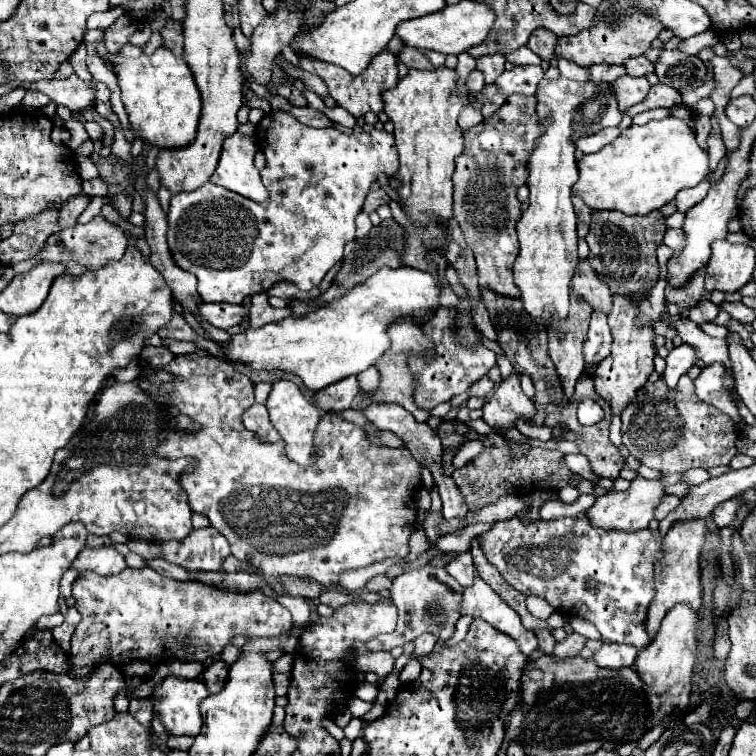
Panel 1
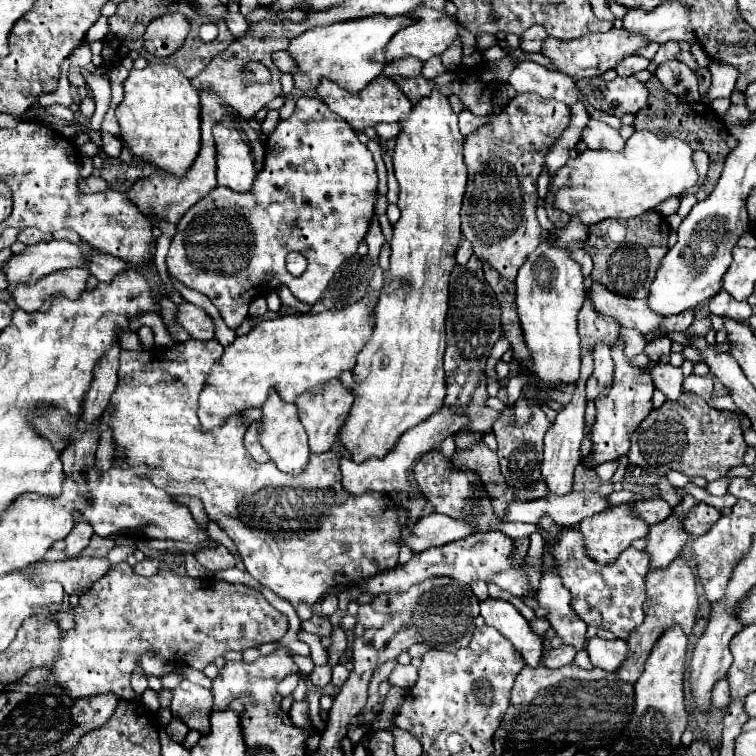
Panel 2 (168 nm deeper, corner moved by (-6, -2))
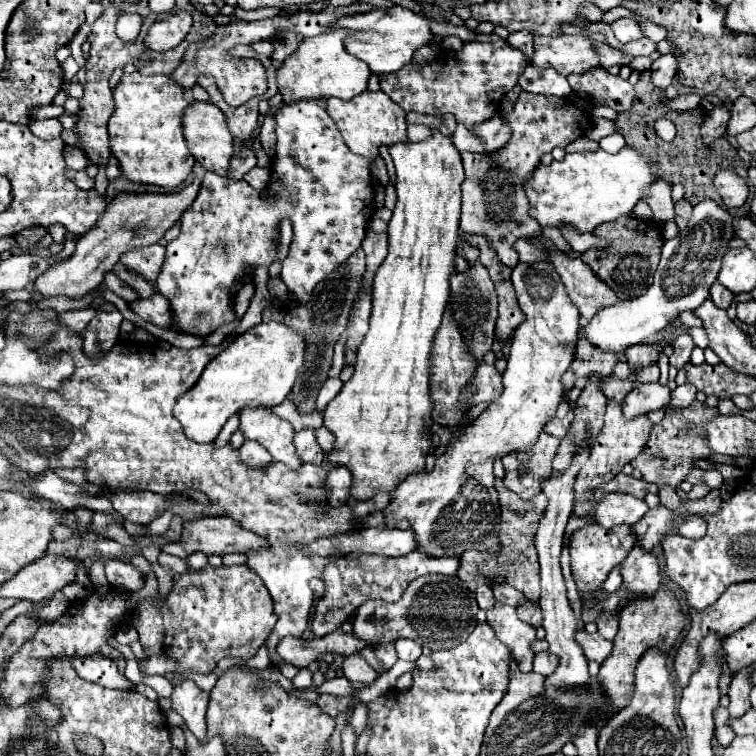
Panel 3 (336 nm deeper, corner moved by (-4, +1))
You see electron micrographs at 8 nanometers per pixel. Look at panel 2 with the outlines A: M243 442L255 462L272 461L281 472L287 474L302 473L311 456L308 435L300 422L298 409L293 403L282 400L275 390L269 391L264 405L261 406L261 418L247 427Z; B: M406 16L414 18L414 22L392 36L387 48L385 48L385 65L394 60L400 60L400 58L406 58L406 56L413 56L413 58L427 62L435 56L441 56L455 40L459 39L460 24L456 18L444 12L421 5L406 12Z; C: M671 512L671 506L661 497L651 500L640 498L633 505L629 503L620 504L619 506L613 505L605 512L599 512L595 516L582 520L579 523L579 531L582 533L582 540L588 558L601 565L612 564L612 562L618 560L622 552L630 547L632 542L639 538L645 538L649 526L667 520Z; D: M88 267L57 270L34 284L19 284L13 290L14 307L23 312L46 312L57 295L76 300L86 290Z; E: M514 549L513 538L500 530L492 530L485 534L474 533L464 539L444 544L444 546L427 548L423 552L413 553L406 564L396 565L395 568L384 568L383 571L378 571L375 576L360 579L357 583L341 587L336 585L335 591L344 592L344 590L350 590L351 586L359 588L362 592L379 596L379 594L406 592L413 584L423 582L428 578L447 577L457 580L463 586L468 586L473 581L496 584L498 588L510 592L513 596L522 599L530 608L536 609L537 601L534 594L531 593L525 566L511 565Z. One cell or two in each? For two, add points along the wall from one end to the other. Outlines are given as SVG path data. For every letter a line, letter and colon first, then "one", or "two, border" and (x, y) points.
A: two, border (259, 421), (257, 426), (258, 440), (270, 460)
B: one
C: two, border (632, 505), (632, 513), (635, 516), (641, 517), (649, 525)
D: one
E: one

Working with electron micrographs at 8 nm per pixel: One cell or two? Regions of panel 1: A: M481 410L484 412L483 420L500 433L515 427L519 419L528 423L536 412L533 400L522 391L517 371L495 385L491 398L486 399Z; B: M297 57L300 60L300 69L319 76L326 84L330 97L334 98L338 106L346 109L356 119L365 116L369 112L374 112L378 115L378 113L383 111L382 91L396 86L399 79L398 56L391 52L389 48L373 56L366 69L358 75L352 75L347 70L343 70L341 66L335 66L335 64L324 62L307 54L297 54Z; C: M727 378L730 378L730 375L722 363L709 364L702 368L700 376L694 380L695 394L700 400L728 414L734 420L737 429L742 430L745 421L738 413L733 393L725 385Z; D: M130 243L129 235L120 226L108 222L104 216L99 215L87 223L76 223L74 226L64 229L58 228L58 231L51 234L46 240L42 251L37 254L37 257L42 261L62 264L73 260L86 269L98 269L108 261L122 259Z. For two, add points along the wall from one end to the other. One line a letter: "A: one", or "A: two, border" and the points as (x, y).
A: one
B: one
C: one
D: one

